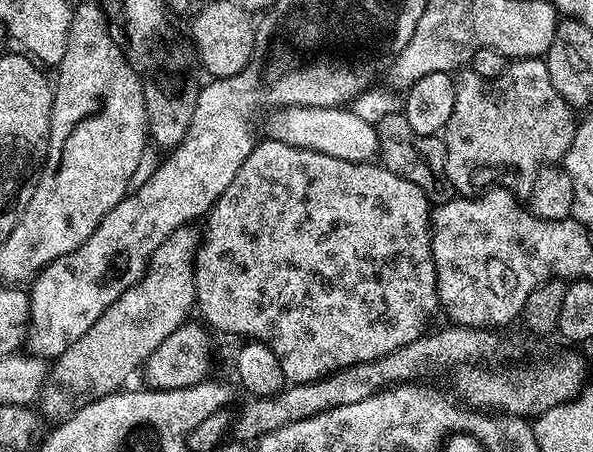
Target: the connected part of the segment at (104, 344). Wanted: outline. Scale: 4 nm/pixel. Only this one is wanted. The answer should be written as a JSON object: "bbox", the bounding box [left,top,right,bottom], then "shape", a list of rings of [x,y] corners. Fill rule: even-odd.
{"bbox":[42,225,198,420],"shape":[[[191,225],[179,226],[169,238],[162,240],[162,244],[158,244],[158,248],[152,253],[152,259],[148,261],[148,269],[144,271],[144,276],[126,292],[122,292],[122,296],[118,296],[118,300],[114,300],[114,304],[110,304],[110,308],[106,308],[102,316],[98,316],[98,320],[94,320],[90,332],[86,332],[82,340],[74,340],[74,344],[70,344],[70,348],[66,348],[66,352],[62,352],[60,357],[55,359],[42,395],[45,410],[43,413],[49,419],[50,417],[56,418],[55,420],[69,418],[74,412],[86,408],[86,404],[107,394],[115,394],[127,383],[124,381],[135,370],[137,373],[143,367],[154,352],[154,348],[158,348],[158,344],[162,344],[162,340],[166,340],[170,332],[174,332],[189,321],[188,309],[196,306],[194,272],[198,245],[197,235],[192,235],[192,229]]]}

